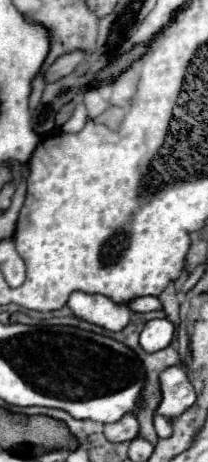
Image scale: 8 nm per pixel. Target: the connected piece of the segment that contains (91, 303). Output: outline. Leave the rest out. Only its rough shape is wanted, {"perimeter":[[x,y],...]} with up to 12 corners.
{"perimeter":[[72,292],[74,316],[110,332],[122,330],[132,316],[126,304],[108,296]]}

